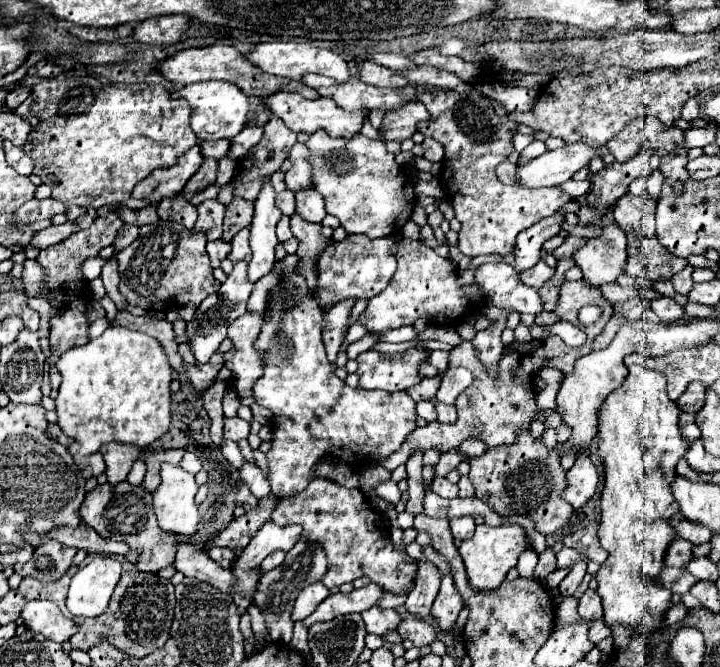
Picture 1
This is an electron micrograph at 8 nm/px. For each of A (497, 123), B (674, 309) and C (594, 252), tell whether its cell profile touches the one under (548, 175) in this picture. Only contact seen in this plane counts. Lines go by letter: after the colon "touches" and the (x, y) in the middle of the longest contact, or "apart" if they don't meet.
A: touches (537, 187)
B: apart
C: apart

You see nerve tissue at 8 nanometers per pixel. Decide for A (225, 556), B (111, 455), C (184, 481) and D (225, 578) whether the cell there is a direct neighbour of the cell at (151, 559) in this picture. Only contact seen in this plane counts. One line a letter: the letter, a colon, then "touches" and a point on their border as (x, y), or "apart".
A: apart
B: touches (116, 483)
C: touches (158, 523)
D: touches (176, 551)

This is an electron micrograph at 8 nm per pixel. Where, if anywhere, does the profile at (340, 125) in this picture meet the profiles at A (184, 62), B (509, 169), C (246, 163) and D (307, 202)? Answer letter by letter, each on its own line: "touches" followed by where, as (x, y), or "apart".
A: touches (293, 91)
B: apart
C: touches (285, 123)
D: apart

